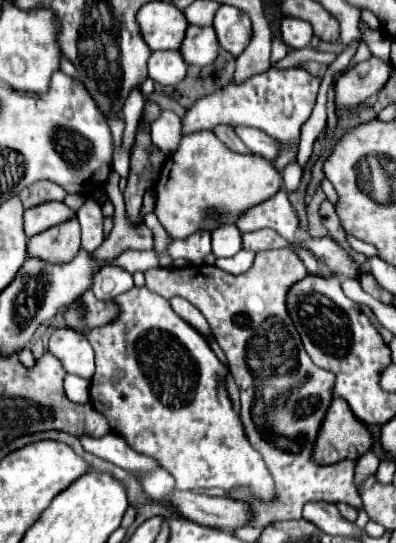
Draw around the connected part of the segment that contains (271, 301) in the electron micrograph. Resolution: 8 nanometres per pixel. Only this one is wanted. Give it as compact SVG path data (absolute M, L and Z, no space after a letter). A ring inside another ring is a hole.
M275 249L275 251L261 251L255 257L253 267L247 273L231 275L215 265L195 265L195 267L155 267L145 273L145 287L163 299L171 299L179 295L195 305L207 319L211 333L215 335L219 347L223 349L229 369L235 381L243 381L243 395L241 395L241 415L245 433L251 445L261 453L273 481L275 481L275 501L261 503L251 495L249 489L233 489L229 493L231 499L243 501L251 505L251 525L249 527L265 527L275 521L283 519L301 519L301 509L307 501L327 501L327 503L347 503L357 511L363 507L357 487L353 483L355 463L341 461L335 465L317 465L313 463L313 447L317 441L317 433L325 419L325 413L333 399L333 385L335 375L331 371L319 369L303 349L301 337L287 313L287 289L301 281L307 275L303 263L295 257L291 249ZM309 399L309 407L297 407L299 401Z

